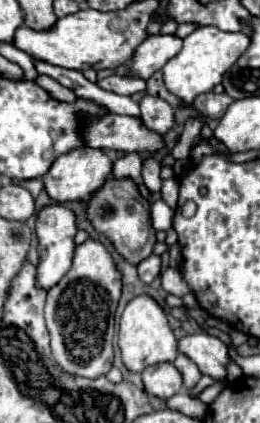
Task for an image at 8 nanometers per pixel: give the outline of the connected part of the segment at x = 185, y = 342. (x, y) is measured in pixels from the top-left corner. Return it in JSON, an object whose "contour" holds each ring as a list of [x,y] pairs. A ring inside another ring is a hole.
{"contour":[[[187,334],[179,340],[179,350],[187,354],[203,374],[209,374],[213,380],[225,380],[231,356],[219,338],[209,334]]]}

